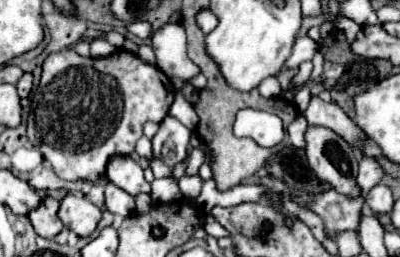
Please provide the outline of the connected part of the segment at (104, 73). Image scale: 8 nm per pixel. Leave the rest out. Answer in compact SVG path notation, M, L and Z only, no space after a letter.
M73 49L57 51L47 55L43 61L41 83L31 99L27 137L43 153L61 179L87 179L95 183L97 179L103 179L111 157L131 155L135 151L135 143L143 135L143 125L147 121L161 123L165 119L173 99L175 87L171 79L157 65L139 59L131 51L117 49L109 57L99 59L81 57Z

